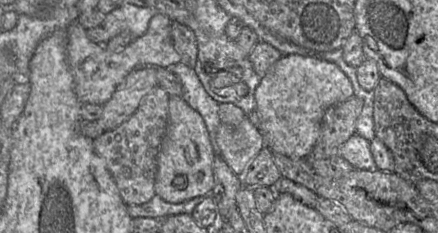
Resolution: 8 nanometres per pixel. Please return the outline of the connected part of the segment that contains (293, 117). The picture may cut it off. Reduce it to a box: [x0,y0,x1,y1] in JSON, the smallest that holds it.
[255,55,354,159]

